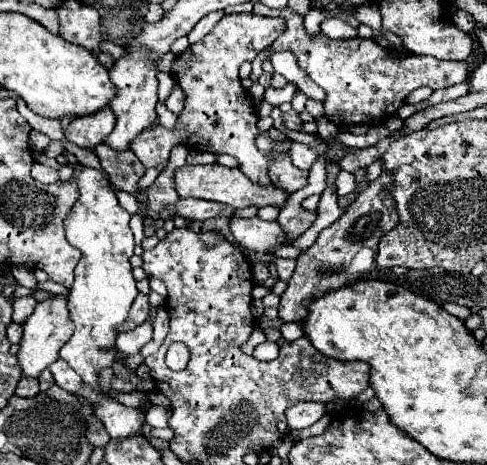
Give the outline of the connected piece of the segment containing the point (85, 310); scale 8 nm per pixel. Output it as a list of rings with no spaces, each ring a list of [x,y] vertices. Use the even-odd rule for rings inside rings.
[[[79,163],[71,167],[79,197],[67,213],[65,235],[67,241],[81,251],[81,259],[75,267],[75,281],[69,291],[69,313],[77,329],[67,345],[63,345],[61,359],[65,359],[81,375],[85,385],[99,391],[97,371],[115,361],[115,329],[127,319],[131,303],[139,293],[129,265],[135,241],[129,229],[131,215],[119,205],[109,187],[107,173]]]

